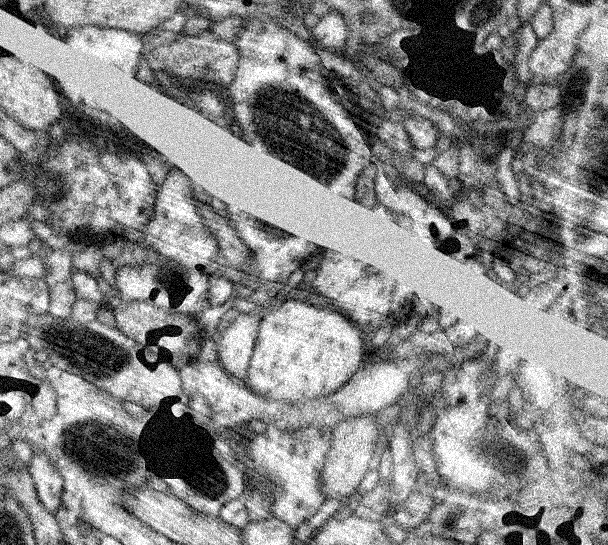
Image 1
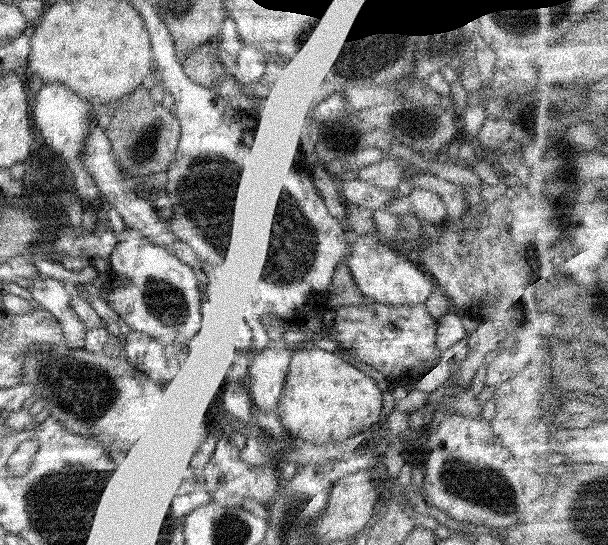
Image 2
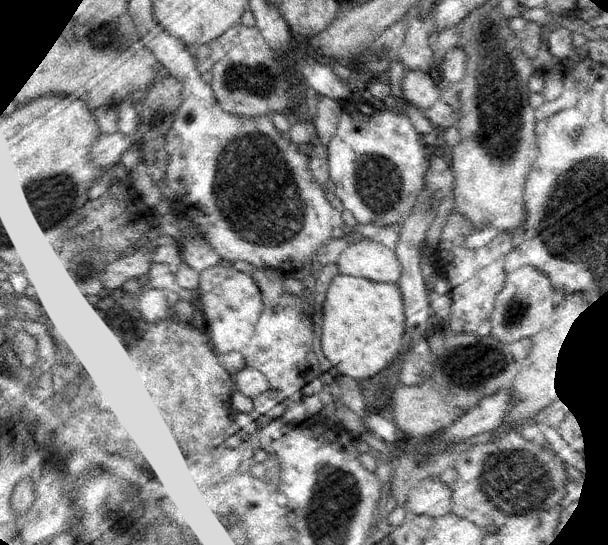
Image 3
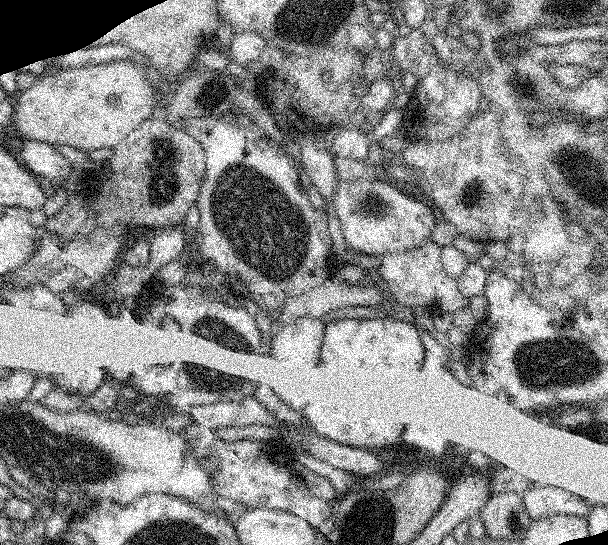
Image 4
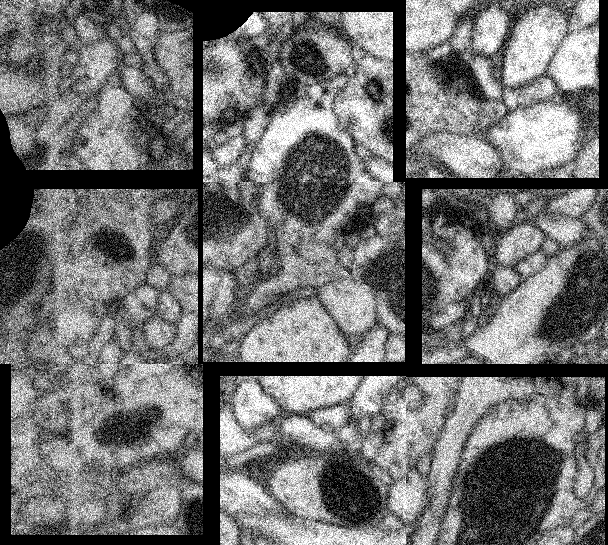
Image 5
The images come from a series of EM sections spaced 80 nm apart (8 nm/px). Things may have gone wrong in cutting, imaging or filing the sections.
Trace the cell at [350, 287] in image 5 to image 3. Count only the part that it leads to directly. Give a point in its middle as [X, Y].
[369, 257]

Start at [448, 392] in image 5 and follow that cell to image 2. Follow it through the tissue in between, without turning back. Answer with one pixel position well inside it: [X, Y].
[229, 482]

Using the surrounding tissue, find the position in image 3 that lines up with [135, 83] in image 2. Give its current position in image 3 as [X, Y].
[216, 33]

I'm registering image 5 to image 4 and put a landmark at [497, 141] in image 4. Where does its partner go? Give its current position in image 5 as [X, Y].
[81, 214]

